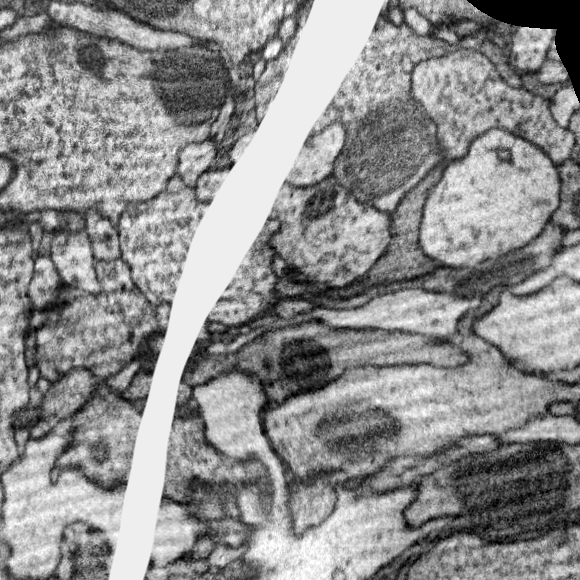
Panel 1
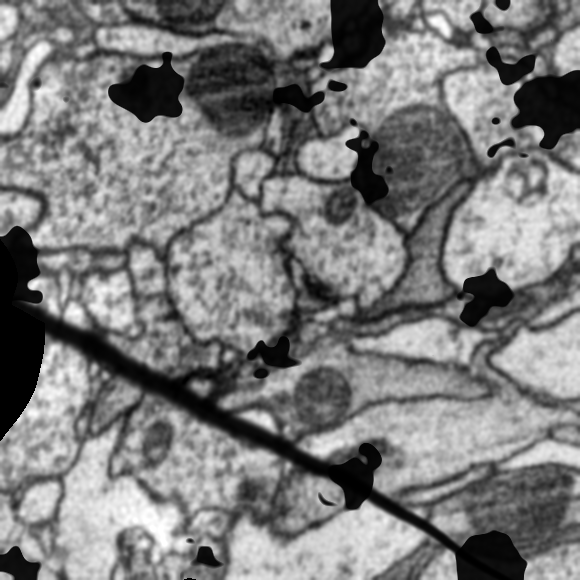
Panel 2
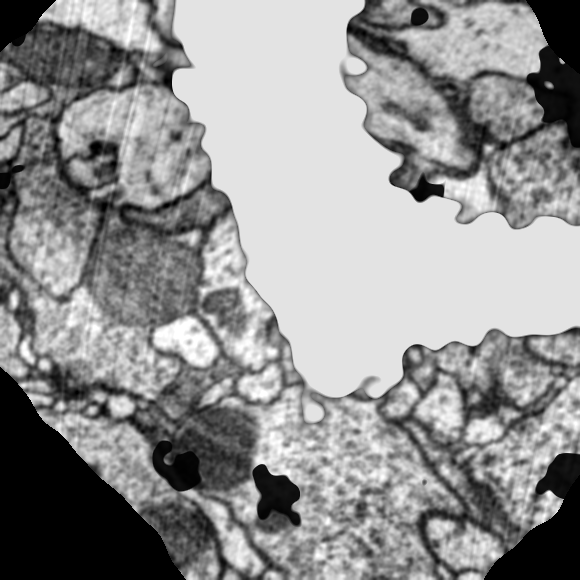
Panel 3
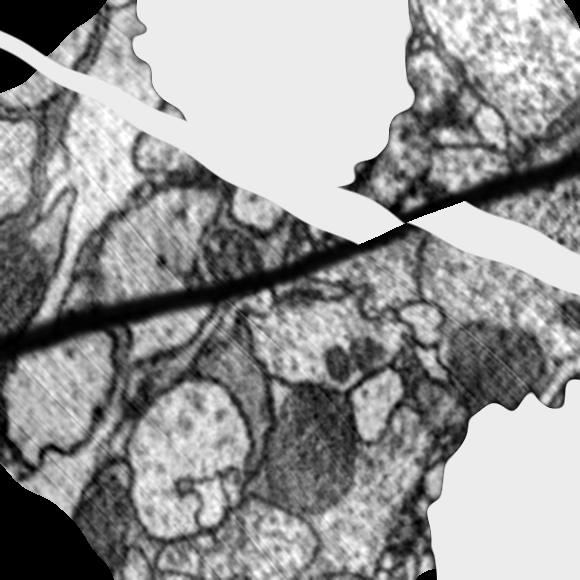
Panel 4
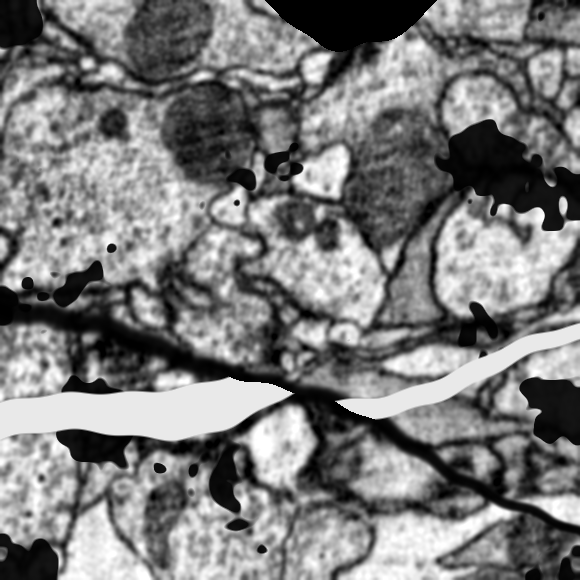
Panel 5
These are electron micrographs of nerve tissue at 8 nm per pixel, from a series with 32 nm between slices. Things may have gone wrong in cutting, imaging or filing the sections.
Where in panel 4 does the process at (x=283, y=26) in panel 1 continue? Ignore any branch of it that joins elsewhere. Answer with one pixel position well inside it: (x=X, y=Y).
(x=421, y=508)

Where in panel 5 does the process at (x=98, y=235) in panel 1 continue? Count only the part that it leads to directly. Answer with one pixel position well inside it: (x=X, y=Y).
(x=152, y=310)

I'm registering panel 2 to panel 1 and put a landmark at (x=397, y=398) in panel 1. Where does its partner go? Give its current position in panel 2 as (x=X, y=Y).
(x=408, y=432)

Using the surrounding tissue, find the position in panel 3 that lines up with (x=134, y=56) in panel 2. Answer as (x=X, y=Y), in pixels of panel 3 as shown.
(x=251, y=537)

